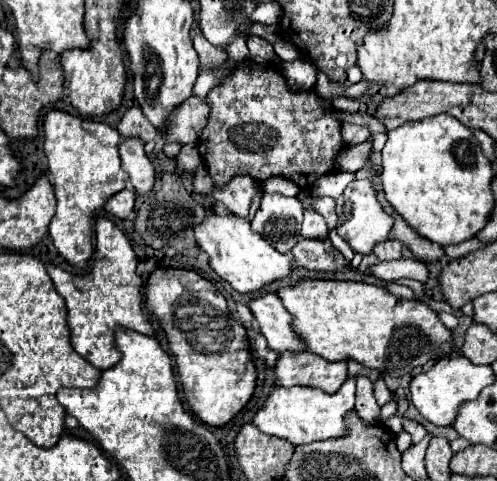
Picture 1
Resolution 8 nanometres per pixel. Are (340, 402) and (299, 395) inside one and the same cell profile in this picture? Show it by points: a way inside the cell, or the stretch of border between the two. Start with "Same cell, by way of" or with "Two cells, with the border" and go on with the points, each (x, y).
Same cell, by way of (320, 401)

